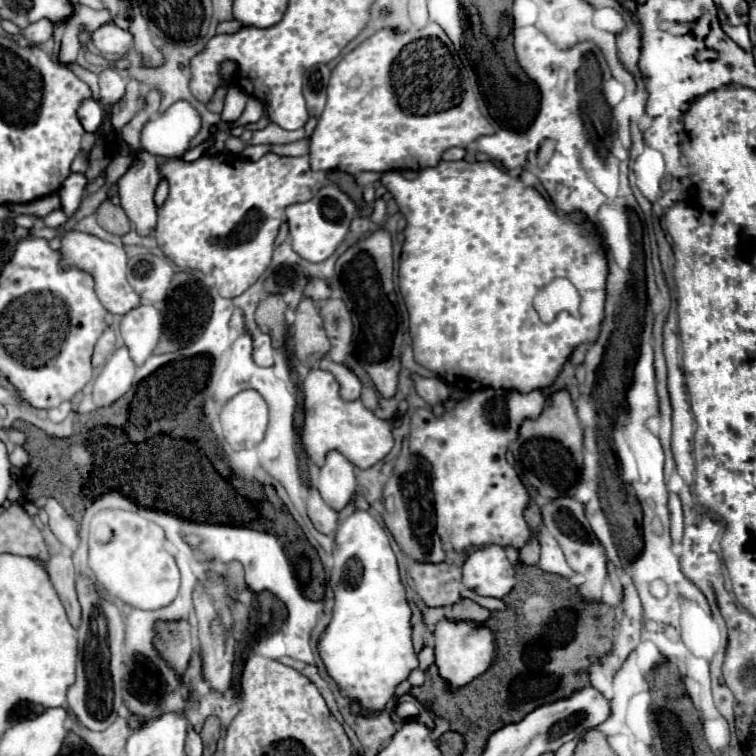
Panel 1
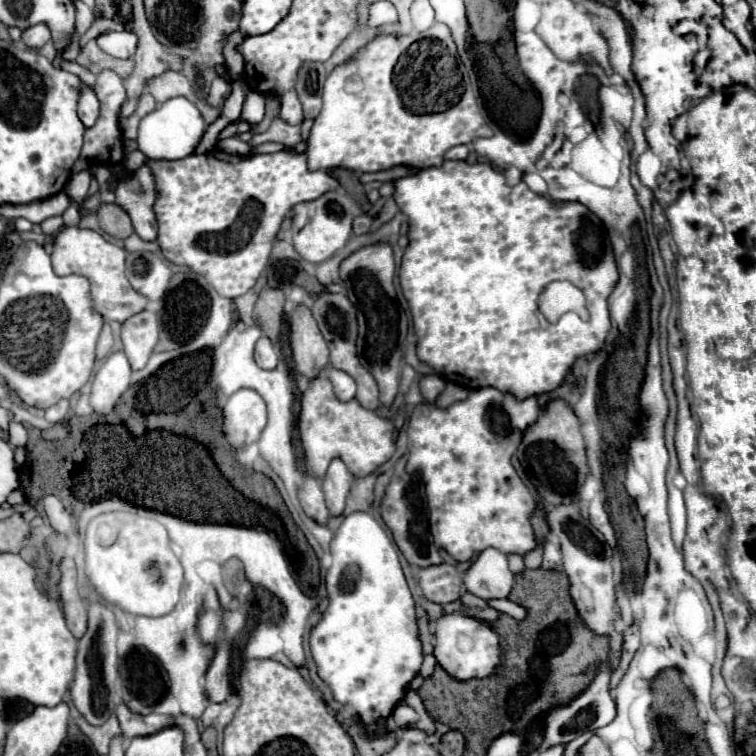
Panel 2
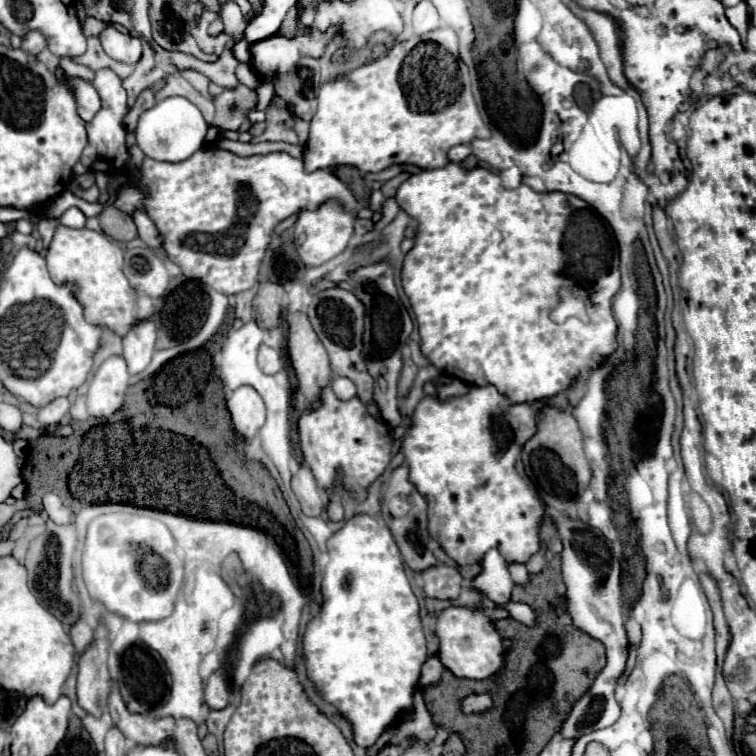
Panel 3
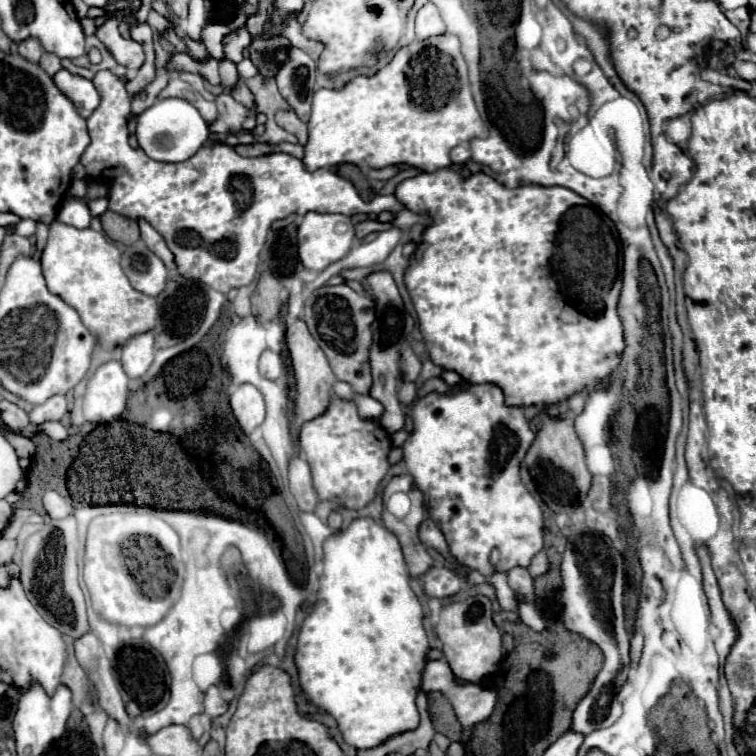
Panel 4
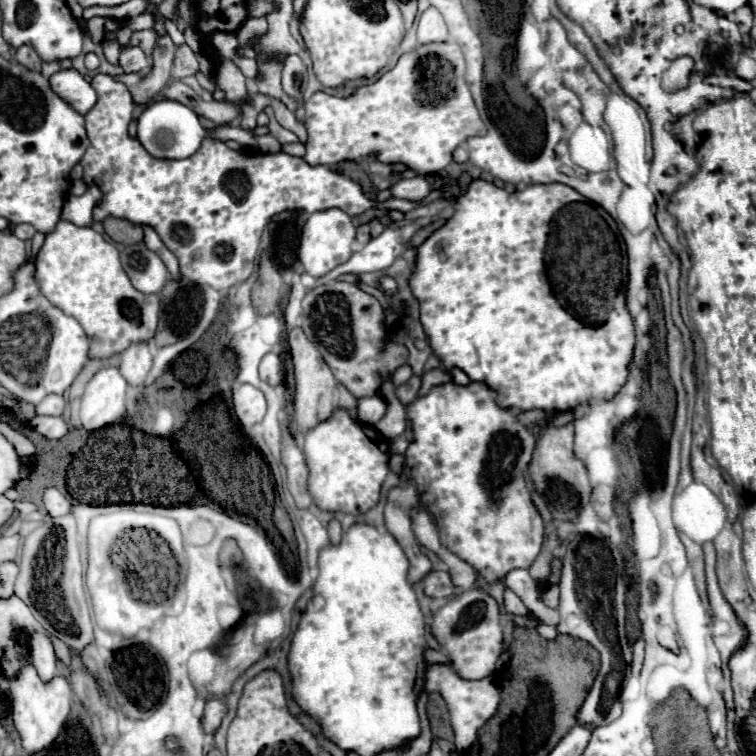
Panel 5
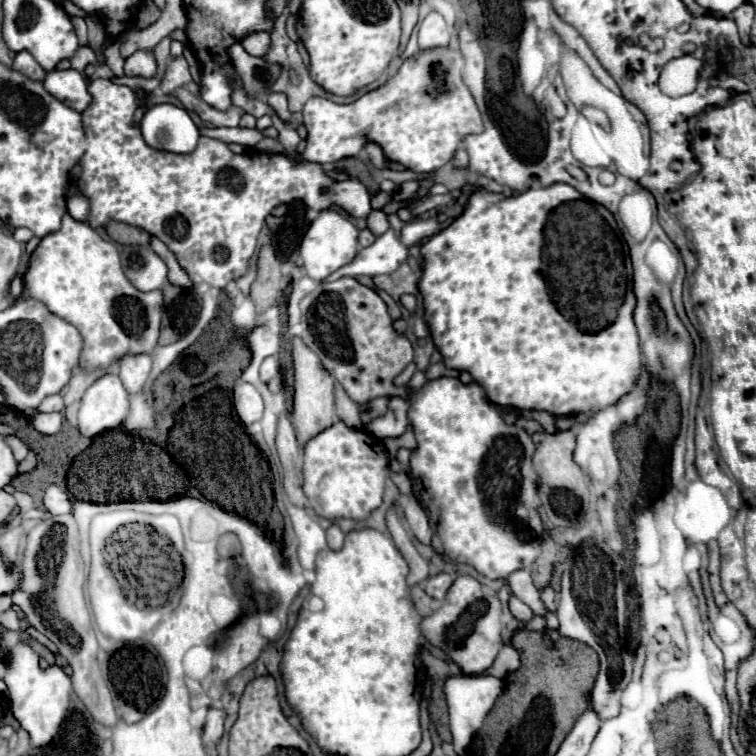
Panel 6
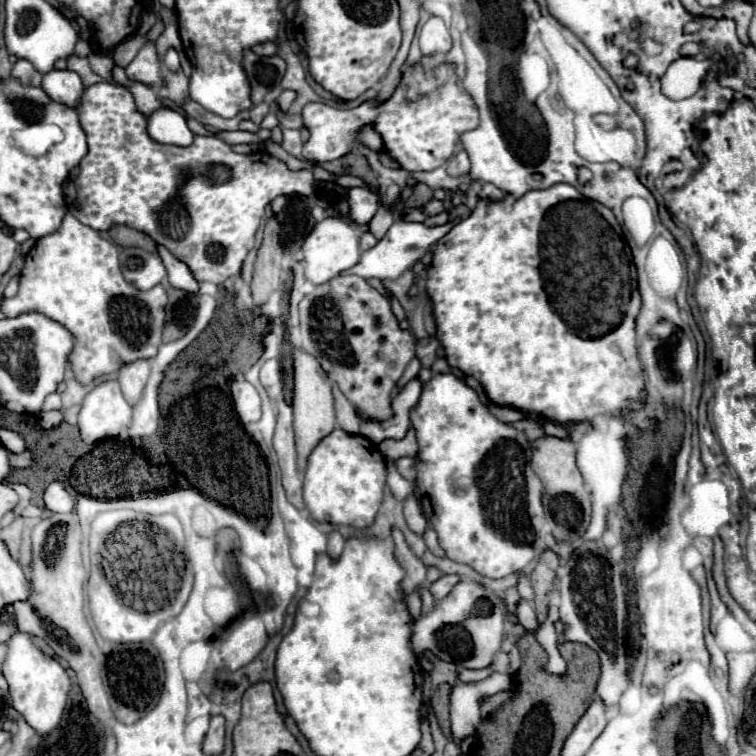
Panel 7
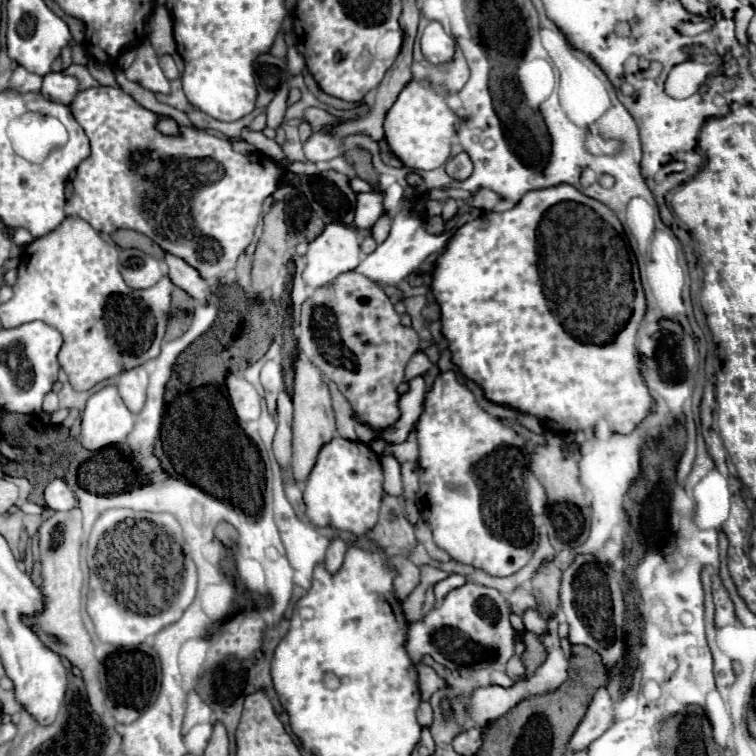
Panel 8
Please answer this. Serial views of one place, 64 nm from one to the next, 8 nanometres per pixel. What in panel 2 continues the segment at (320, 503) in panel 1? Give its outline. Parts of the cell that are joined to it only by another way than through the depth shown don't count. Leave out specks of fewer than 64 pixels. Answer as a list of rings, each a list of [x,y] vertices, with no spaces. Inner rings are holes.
[[[310,476],[304,478],[304,486],[302,486],[298,496],[300,496],[300,504],[302,504],[304,512],[306,512],[306,516],[312,518],[314,522],[322,524],[322,526],[328,526],[328,520],[332,516],[330,516],[330,512],[328,512],[328,508],[324,504],[322,488],[314,478],[310,478]]]

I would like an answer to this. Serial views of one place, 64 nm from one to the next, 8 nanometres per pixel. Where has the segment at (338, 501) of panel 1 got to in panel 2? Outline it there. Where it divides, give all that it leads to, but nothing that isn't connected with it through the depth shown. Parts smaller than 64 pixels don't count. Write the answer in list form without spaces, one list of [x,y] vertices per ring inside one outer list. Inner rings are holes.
[[[334,458],[326,470],[326,476],[320,482],[324,498],[326,498],[326,506],[332,516],[342,514],[352,480],[354,480],[354,476],[346,468],[346,464],[340,458]]]

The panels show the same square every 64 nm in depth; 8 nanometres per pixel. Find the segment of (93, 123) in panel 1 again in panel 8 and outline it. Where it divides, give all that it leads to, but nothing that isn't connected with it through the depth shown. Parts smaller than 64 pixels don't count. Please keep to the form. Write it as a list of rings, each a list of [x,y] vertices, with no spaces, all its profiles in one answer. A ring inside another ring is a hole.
[[[48,72],[42,82],[42,96],[60,102],[60,104],[70,104],[74,96],[78,94],[78,80],[74,76],[68,76],[64,72]]]

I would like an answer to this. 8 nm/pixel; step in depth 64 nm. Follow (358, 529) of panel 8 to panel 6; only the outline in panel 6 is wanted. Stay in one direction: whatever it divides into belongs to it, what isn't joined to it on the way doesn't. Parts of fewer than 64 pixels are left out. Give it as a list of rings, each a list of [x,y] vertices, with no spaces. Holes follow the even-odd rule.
[[[342,420],[324,428],[304,444],[304,492],[310,506],[324,518],[364,520],[382,504],[384,482],[390,474],[390,456],[366,430],[352,428]]]

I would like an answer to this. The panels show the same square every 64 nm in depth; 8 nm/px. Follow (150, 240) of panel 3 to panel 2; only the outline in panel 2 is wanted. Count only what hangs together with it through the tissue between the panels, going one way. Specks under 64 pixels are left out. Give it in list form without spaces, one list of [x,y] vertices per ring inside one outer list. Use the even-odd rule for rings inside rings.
[[[146,160],[136,172],[120,180],[116,188],[116,202],[128,212],[134,230],[142,240],[154,240],[158,232],[154,200],[156,180],[150,170],[150,160]]]

